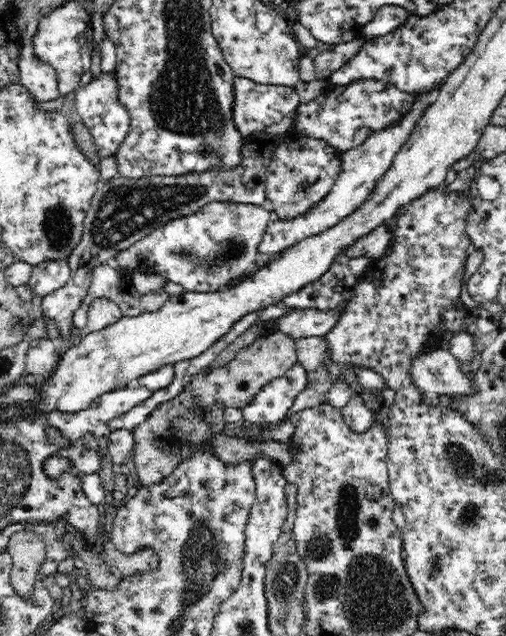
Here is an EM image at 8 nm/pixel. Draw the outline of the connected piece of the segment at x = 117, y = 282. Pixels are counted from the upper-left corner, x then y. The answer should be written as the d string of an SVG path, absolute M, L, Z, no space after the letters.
M101 264L92 270L92 281L81 306L73 314L77 329L83 329L88 322L88 308L97 298L108 298L121 309L123 317L139 316L145 310L141 306L139 291L131 279L123 276L116 268Z

